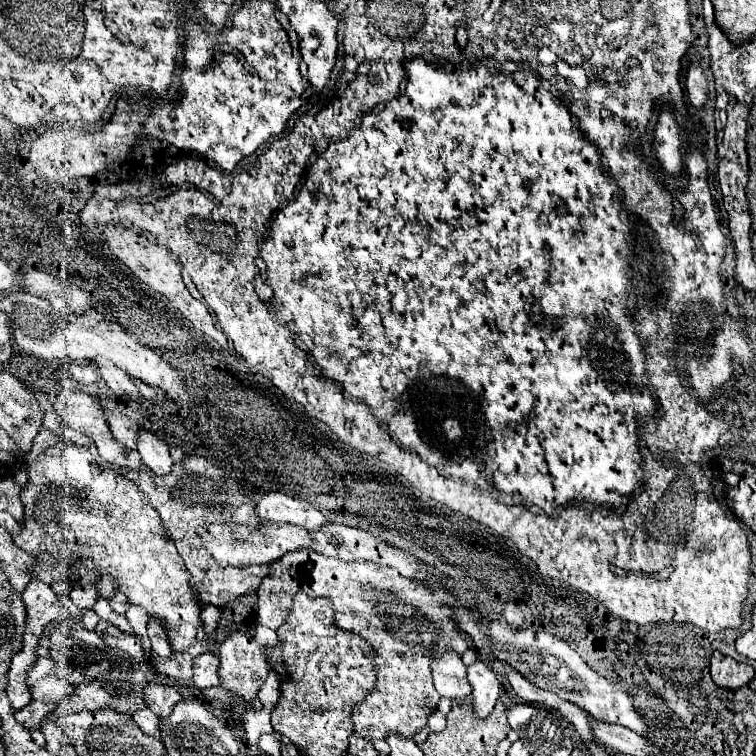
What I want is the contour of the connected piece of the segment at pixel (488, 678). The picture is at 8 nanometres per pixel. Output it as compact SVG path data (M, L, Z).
M477 661L467 669L467 681L473 689L473 693L471 693L471 697L473 697L471 699L473 715L477 719L489 717L491 711L493 711L495 701L499 699L499 689L501 689L501 683L497 681L495 673L487 665Z

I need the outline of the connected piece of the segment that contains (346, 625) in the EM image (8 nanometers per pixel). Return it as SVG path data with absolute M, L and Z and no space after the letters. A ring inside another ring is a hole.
M299 549L299 551L289 551L283 555L283 559L277 559L269 567L269 575L261 579L261 585L257 589L257 605L259 605L259 621L271 629L279 627L279 609L281 605L287 605L291 597L297 591L307 593L309 597L327 597L335 605L335 619L341 629L347 631L357 631L357 635L365 637L375 653L375 665L377 665L377 687L359 707L355 707L353 723L355 723L355 733L363 735L365 739L385 739L389 731L399 733L407 739L413 739L413 735L425 727L427 717L437 709L439 693L435 693L433 681L431 681L431 663L435 661L437 653L445 653L447 649L465 653L469 649L465 635L459 629L459 623L453 619L453 609L447 603L437 601L435 593L421 581L405 579L399 575L399 571L391 567L383 567L371 561L341 561L335 557L325 557L317 551L311 549Z

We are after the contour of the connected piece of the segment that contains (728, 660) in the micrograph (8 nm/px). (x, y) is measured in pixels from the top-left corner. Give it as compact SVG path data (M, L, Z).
M719 651L711 655L711 679L723 689L739 689L755 677L751 665L741 663L733 657L727 657Z

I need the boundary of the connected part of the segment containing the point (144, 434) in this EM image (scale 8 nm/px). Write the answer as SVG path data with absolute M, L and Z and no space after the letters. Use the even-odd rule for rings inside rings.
M145 429L141 431L141 435L137 439L137 451L141 453L145 465L151 471L155 471L155 475L167 475L171 471L173 461L169 455L169 447Z

